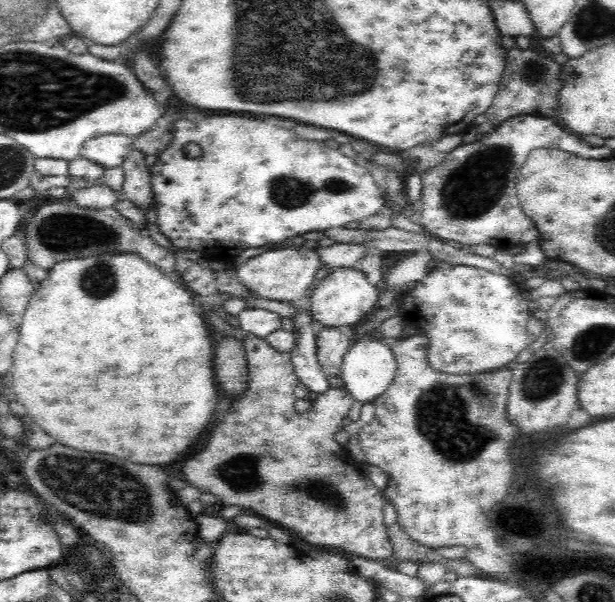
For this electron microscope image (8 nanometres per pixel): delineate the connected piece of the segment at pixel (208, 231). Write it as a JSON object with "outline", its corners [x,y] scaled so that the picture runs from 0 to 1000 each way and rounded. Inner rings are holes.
{"outline":[[[285,191],[281,198],[280,216],[285,229],[273,248],[268,248],[255,259],[255,271],[244,277],[246,304],[252,321],[249,339],[254,342],[255,364],[254,379],[268,389],[278,404],[288,412],[307,417],[327,417],[337,430],[348,432],[379,432],[402,410],[424,410],[434,404],[454,404],[460,397],[489,390],[501,384],[522,384],[540,377],[563,377],[571,367],[587,367],[593,360],[613,357],[626,344],[626,331],[629,321],[626,314],[620,314],[603,292],[602,281],[595,271],[580,274],[571,261],[558,257],[541,248],[532,244],[528,238],[515,238],[515,234],[499,234],[476,224],[476,218],[457,214],[450,208],[437,208],[437,204],[418,204],[418,198],[395,198],[395,194],[337,194],[337,198],[301,198]],[[307,238],[315,238],[327,244],[328,254],[324,261],[304,261],[301,257],[301,244]]]}

